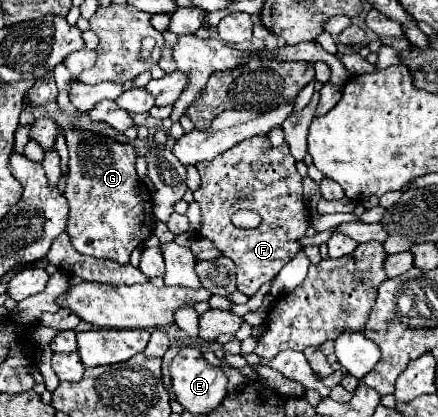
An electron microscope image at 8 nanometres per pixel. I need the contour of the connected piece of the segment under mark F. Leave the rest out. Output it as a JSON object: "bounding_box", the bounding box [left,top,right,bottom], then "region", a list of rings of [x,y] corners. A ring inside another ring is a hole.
{"bounding_box":[194,136,310,296],"region":[[[254,136],[232,146],[212,162],[200,162],[196,168],[202,176],[202,186],[194,192],[202,210],[200,236],[212,240],[236,264],[238,290],[254,296],[262,284],[274,280],[282,266],[302,250],[298,240],[306,234],[310,222],[310,210],[302,194],[302,176],[296,170],[288,144],[272,146],[268,136]],[[242,208],[262,216],[260,228],[242,230],[232,224],[232,214]]]}

